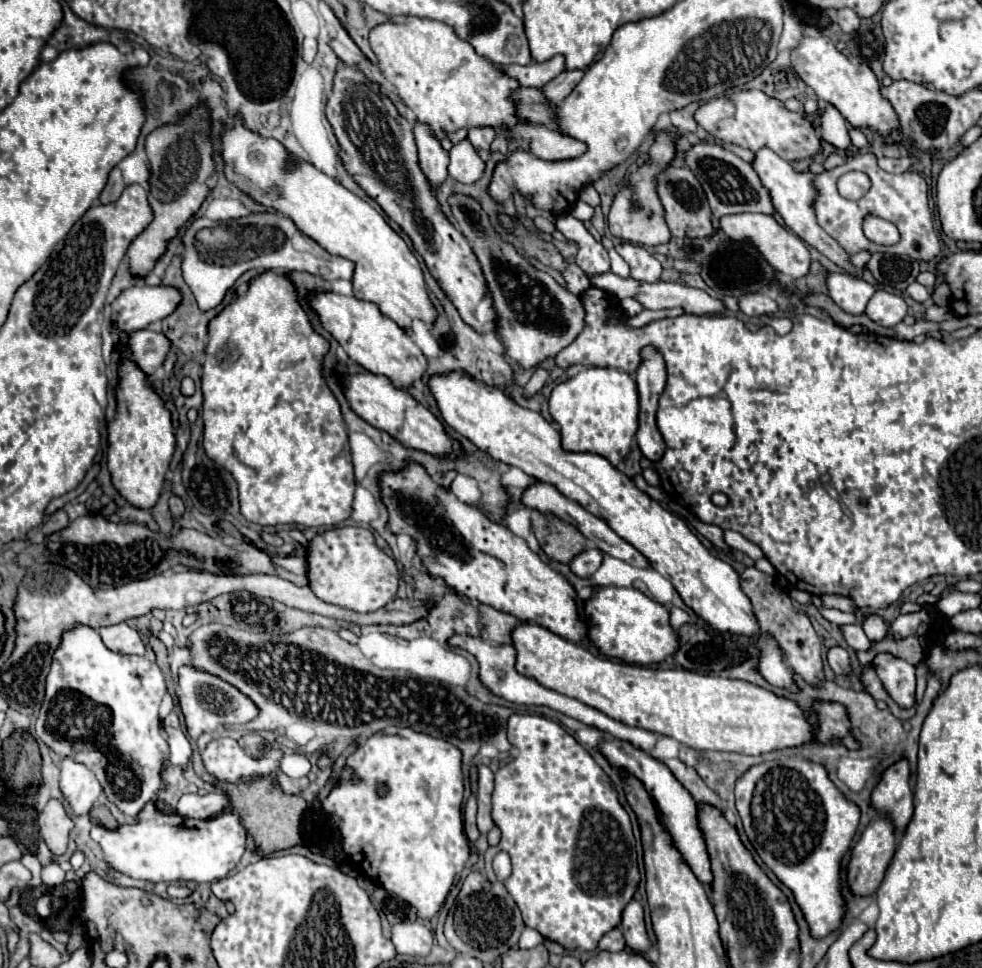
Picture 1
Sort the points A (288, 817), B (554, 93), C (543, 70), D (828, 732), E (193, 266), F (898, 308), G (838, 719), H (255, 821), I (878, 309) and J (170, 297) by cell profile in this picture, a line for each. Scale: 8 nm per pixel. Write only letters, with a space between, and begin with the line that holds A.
A H
B
C
D G
E
F I
J

